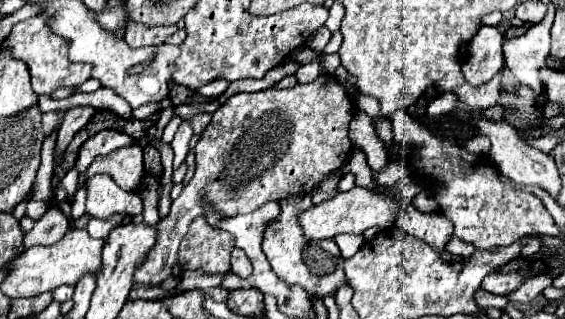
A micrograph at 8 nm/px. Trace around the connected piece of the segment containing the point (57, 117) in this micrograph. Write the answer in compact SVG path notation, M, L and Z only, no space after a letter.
M54 111L54 113L44 113L44 117L42 117L42 125L44 125L44 133L46 135L50 135L54 129L58 129L60 127L60 123L62 123L62 117L64 117L64 113L62 111Z

